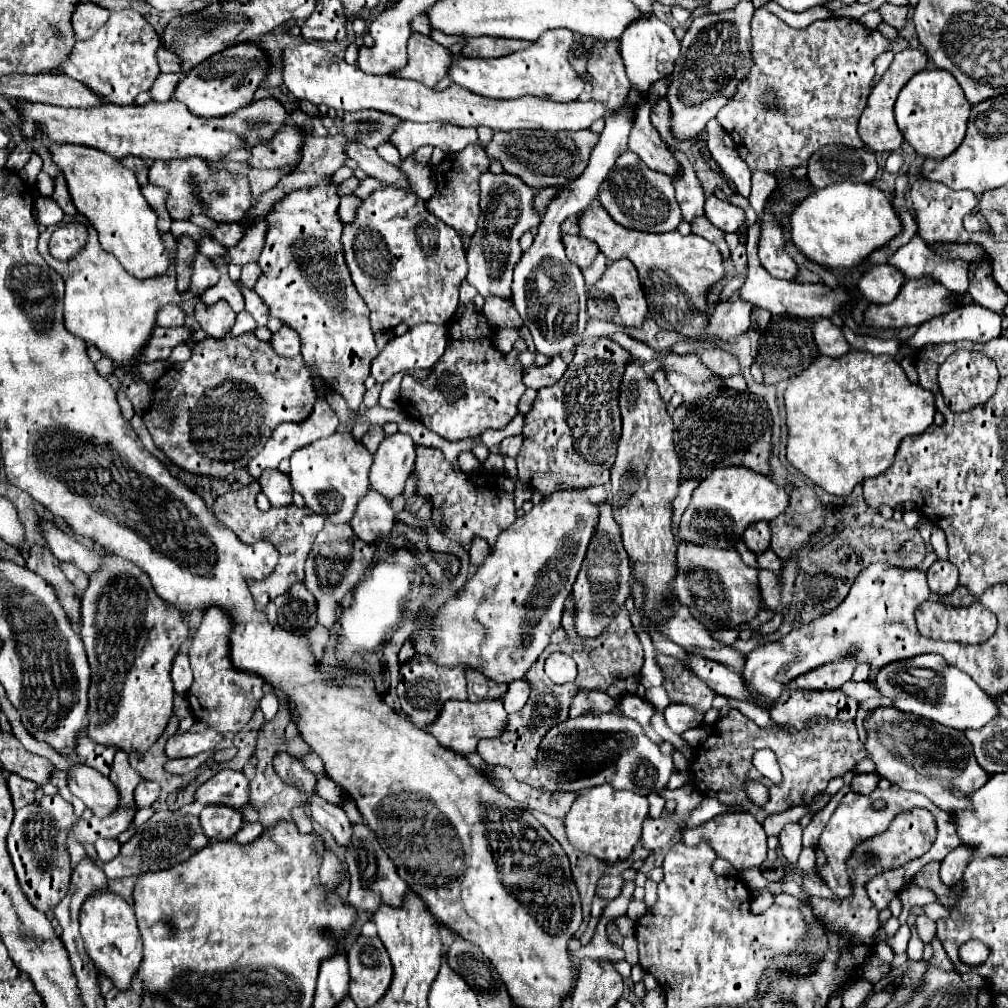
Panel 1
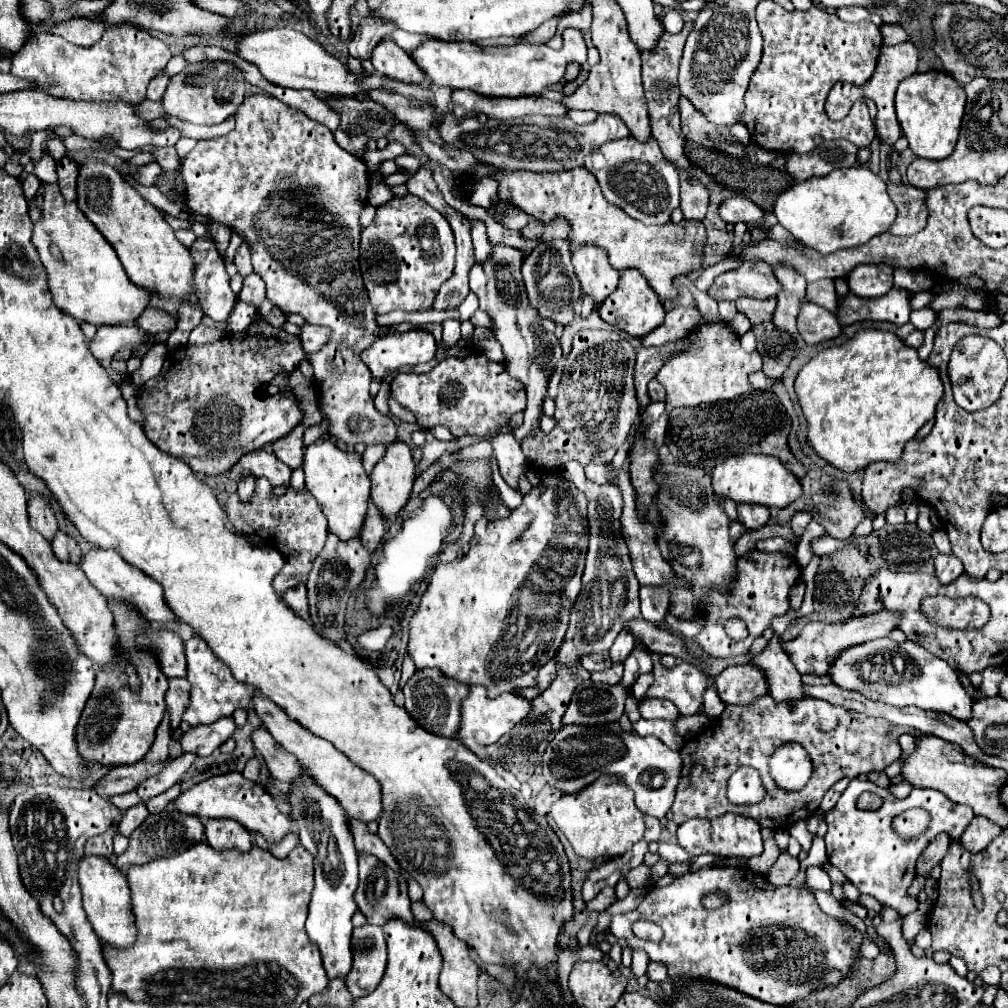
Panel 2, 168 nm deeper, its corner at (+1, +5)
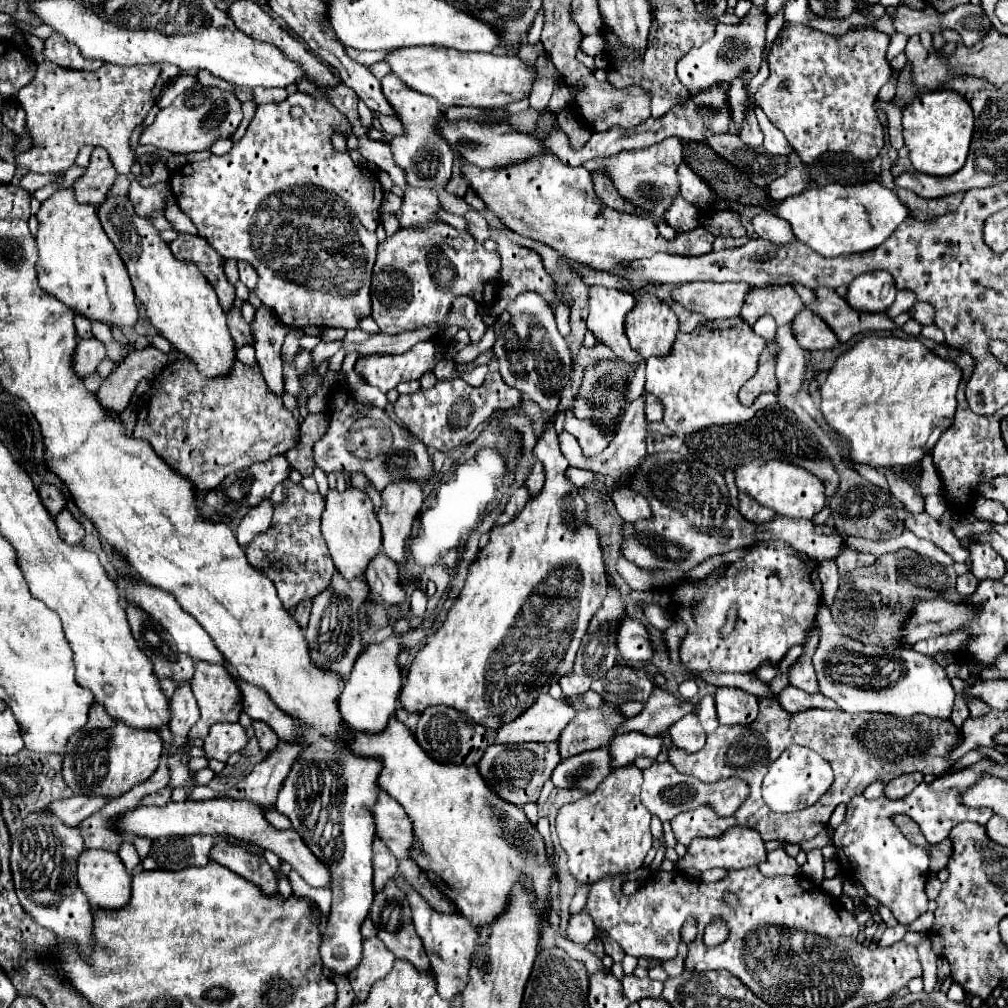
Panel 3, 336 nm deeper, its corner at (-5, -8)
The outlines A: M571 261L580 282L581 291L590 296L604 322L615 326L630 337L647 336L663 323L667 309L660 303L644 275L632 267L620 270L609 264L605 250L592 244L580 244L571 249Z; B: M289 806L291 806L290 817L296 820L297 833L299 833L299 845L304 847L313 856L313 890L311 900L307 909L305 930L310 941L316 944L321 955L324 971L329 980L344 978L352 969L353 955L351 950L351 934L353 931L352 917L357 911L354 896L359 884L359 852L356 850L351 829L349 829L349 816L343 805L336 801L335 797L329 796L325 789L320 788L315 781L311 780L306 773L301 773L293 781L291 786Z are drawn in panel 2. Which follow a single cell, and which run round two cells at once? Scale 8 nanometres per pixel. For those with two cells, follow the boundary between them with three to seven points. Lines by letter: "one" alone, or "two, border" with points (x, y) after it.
A: two, border (620, 270), (618, 284), (615, 289), (596, 306)
B: one

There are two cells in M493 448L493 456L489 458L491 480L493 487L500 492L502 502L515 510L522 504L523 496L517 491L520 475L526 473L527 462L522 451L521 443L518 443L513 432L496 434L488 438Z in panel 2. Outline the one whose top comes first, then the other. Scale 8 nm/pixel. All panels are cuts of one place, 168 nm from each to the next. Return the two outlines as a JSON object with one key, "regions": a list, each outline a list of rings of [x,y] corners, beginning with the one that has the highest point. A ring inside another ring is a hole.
{"regions":[[[[513,432],[496,434],[488,440],[493,448],[500,475],[508,485],[517,489],[520,475],[526,473],[528,468],[521,443],[518,443]]],[[[491,456],[489,458],[489,466],[492,469],[491,470],[491,480],[493,483],[493,487],[498,489],[498,492],[500,492],[500,498],[502,502],[510,508],[510,510],[515,510],[515,508],[518,508],[520,504],[522,504],[523,496],[520,494],[517,489],[512,488],[510,485],[507,484],[507,482],[504,481],[504,478],[502,478],[502,475],[500,475],[499,467],[497,467],[497,461],[495,459],[495,456]]]]}

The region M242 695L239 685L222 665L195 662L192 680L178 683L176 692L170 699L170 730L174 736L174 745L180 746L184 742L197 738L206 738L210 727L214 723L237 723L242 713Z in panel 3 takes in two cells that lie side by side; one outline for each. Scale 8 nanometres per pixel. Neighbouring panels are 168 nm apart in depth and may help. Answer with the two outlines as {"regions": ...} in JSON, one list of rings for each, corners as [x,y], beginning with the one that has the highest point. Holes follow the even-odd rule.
{"regions":[[[[205,661],[195,662],[195,671],[191,680],[191,689],[197,701],[200,711],[198,722],[188,730],[188,741],[197,738],[206,738],[210,727],[214,723],[227,722],[237,723],[242,713],[242,695],[239,685],[232,679],[231,675],[222,665],[205,663]]],[[[191,680],[178,683],[176,692],[169,701],[171,718],[170,730],[174,736],[174,745],[180,746],[188,741],[188,730],[200,718],[194,692],[191,689]]]]}

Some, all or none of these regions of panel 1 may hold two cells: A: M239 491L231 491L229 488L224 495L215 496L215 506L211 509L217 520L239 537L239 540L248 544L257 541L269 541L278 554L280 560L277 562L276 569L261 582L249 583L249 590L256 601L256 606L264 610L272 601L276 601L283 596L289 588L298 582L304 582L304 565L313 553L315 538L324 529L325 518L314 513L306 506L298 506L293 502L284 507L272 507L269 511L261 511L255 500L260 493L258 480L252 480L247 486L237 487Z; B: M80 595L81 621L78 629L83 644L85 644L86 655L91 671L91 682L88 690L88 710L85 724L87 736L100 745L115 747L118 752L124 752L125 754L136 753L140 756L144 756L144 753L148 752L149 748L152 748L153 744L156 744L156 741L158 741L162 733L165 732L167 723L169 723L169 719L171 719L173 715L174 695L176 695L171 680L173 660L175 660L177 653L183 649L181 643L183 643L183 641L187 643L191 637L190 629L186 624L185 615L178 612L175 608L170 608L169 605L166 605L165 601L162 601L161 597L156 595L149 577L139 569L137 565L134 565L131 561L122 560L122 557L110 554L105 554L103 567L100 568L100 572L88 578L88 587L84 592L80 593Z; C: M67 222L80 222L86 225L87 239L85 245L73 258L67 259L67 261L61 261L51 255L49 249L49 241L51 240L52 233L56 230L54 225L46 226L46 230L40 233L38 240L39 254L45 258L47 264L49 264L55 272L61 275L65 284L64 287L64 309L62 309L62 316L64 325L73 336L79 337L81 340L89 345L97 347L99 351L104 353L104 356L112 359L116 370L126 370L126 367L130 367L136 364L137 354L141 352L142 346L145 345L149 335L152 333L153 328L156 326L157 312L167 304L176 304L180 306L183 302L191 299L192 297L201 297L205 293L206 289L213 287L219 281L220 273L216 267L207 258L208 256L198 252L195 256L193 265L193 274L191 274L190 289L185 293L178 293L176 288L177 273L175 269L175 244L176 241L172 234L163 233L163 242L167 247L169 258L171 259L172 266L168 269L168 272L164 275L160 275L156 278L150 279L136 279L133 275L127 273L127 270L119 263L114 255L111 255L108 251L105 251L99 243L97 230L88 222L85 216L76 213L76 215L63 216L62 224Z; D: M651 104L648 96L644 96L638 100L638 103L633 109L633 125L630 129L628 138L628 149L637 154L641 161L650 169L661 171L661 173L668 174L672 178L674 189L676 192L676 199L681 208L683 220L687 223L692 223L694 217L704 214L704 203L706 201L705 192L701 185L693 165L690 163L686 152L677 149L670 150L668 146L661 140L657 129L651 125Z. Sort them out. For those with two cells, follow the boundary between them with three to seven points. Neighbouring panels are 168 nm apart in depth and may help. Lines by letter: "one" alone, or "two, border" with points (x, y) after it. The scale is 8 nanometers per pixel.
A: one
B: one
C: one
D: two, border (671, 150), (670, 152), (679, 168), (672, 178)

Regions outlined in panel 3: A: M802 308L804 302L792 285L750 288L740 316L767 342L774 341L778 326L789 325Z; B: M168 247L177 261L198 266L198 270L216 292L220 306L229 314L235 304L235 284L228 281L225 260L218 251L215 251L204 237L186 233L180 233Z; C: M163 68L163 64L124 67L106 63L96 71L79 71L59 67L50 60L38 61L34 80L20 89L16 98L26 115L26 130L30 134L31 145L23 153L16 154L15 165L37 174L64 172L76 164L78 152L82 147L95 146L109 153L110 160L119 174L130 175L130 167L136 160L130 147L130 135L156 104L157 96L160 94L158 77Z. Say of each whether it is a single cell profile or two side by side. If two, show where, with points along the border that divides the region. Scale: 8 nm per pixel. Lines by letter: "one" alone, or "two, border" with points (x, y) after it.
A: two, border (779, 325), (769, 314), (763, 314), (752, 326)
B: one
C: one

